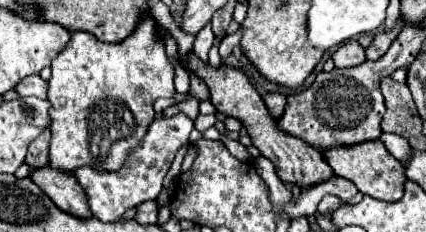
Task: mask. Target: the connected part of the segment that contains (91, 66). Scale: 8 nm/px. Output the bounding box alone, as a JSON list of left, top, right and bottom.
[48,16,174,172]

